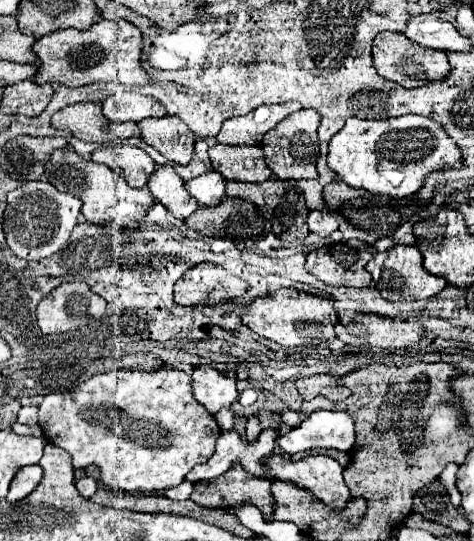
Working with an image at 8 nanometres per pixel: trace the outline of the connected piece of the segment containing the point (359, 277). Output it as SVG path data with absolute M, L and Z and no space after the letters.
M351 239L311 251L305 267L325 285L361 289L371 283L371 275L365 271L365 265L375 253L375 247L359 239Z

